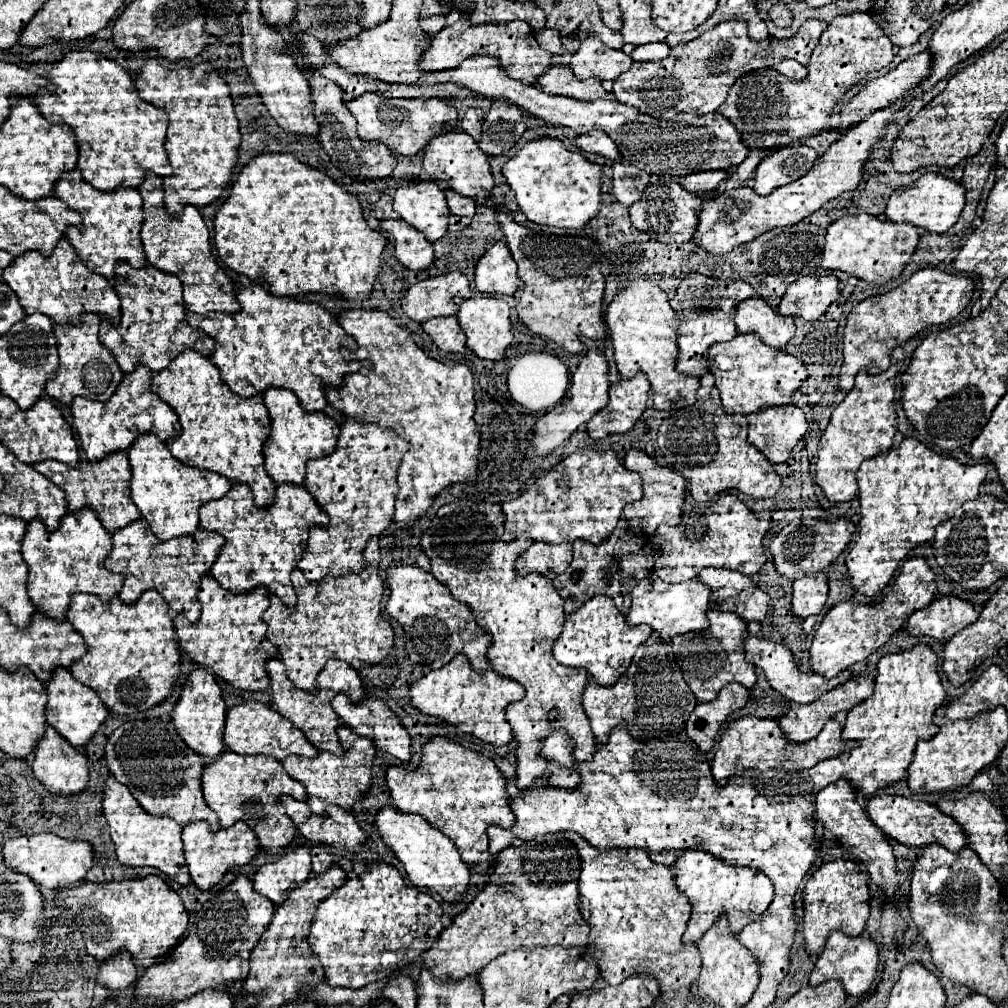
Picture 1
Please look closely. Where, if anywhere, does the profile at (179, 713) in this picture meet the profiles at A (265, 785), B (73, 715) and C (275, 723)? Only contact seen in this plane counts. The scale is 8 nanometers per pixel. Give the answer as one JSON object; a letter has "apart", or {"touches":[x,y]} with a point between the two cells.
{"A":{"touches":[219,755]},"B":"apart","C":{"touches":[224,730]}}

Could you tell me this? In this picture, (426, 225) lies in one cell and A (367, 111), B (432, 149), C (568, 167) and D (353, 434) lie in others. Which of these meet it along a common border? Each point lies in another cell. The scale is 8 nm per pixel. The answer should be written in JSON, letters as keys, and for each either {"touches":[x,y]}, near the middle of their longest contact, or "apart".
{"A":"apart","B":{"touches":[434,180]},"C":"apart","D":"apart"}

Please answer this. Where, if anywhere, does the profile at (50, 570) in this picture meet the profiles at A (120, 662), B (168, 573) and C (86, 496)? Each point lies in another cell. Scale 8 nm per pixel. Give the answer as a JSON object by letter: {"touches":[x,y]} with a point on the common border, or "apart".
{"A":{"touches":[87,593]},"B":{"touches":[114,571]},"C":{"touches":[96,517]}}

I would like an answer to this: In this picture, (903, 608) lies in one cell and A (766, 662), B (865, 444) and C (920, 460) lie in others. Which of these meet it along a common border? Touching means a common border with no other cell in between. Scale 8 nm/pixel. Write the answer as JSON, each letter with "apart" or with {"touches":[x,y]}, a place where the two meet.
{"A":{"touches":[820,674]},"B":"apart","C":{"touches":[885,590]}}

